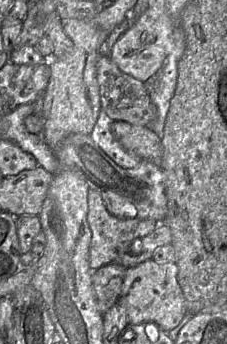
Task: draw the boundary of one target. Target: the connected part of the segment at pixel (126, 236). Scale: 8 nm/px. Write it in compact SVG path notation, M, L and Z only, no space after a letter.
M90 189L88 193L88 223L92 237L90 242L89 265L94 271L114 262L136 238L150 234L161 222L138 217L121 218L110 213L101 194Z

